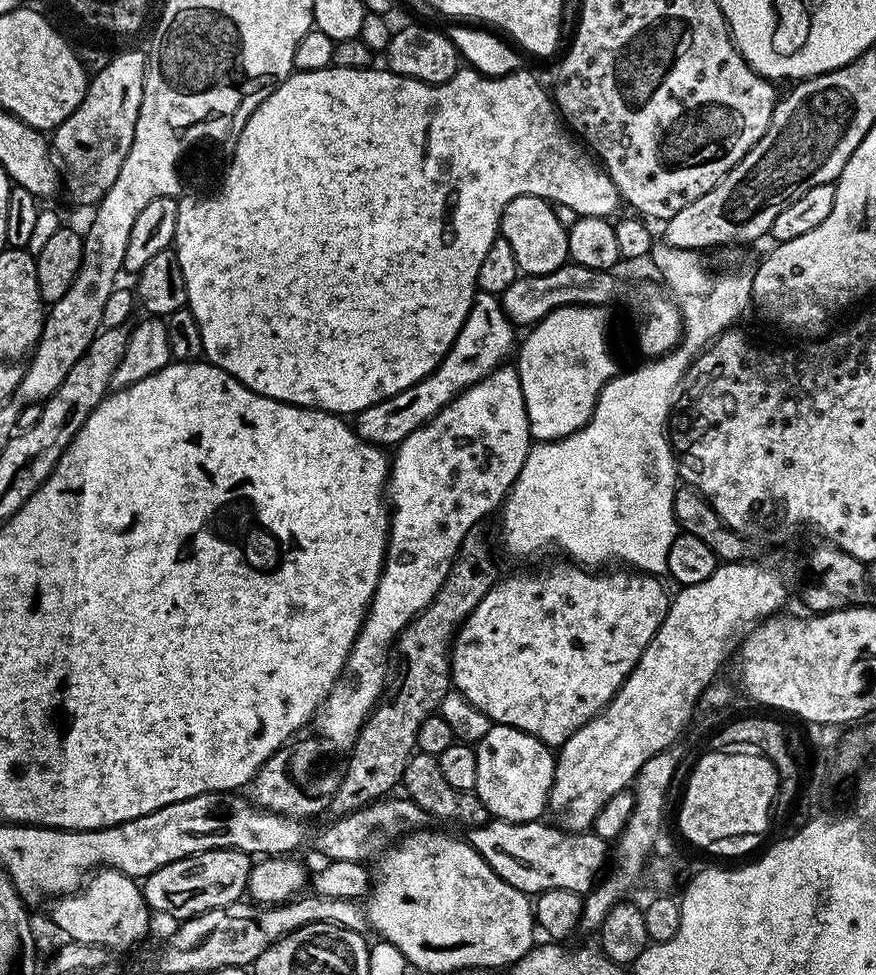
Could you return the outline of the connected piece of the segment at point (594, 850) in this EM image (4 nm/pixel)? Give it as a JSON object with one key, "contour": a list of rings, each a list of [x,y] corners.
{"contour":[[[495,818],[489,819],[488,823],[478,826],[477,828],[467,829],[466,839],[469,844],[471,844],[474,850],[478,850],[480,857],[487,862],[490,867],[494,869],[506,882],[510,882],[510,886],[517,888],[519,892],[525,894],[539,894],[545,892],[546,890],[574,890],[575,892],[581,894],[587,894],[596,887],[598,881],[601,879],[602,873],[605,871],[604,863],[609,863],[610,860],[610,844],[609,841],[598,838],[596,833],[589,830],[586,832],[569,832],[559,826],[553,826],[544,824],[543,819],[539,820],[527,820],[526,822],[518,822],[517,824],[513,820],[497,820]]]}

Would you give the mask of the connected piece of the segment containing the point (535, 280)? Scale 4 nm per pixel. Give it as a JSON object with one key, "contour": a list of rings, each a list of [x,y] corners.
{"contour":[[[563,264],[550,275],[522,274],[500,295],[501,308],[513,325],[531,327],[554,309],[570,305],[608,306],[618,296],[618,282],[611,271],[592,270],[581,264]]]}

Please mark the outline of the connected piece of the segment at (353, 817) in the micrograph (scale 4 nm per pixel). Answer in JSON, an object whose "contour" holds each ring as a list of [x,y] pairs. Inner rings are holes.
{"contour":[[[385,798],[368,804],[365,808],[359,808],[357,812],[351,812],[348,816],[333,819],[333,824],[328,824],[320,832],[316,844],[320,847],[322,855],[329,861],[356,860],[368,862],[371,856],[379,857],[389,847],[390,842],[399,841],[408,835],[425,827],[426,817],[424,812],[407,798],[392,800]]]}

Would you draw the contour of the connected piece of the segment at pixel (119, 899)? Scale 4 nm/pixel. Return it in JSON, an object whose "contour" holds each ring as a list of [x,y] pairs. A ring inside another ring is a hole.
{"contour":[[[115,868],[97,871],[88,883],[70,896],[61,896],[52,908],[52,920],[69,941],[96,945],[105,950],[128,948],[148,932],[150,909],[144,901],[141,885],[133,877]]]}

